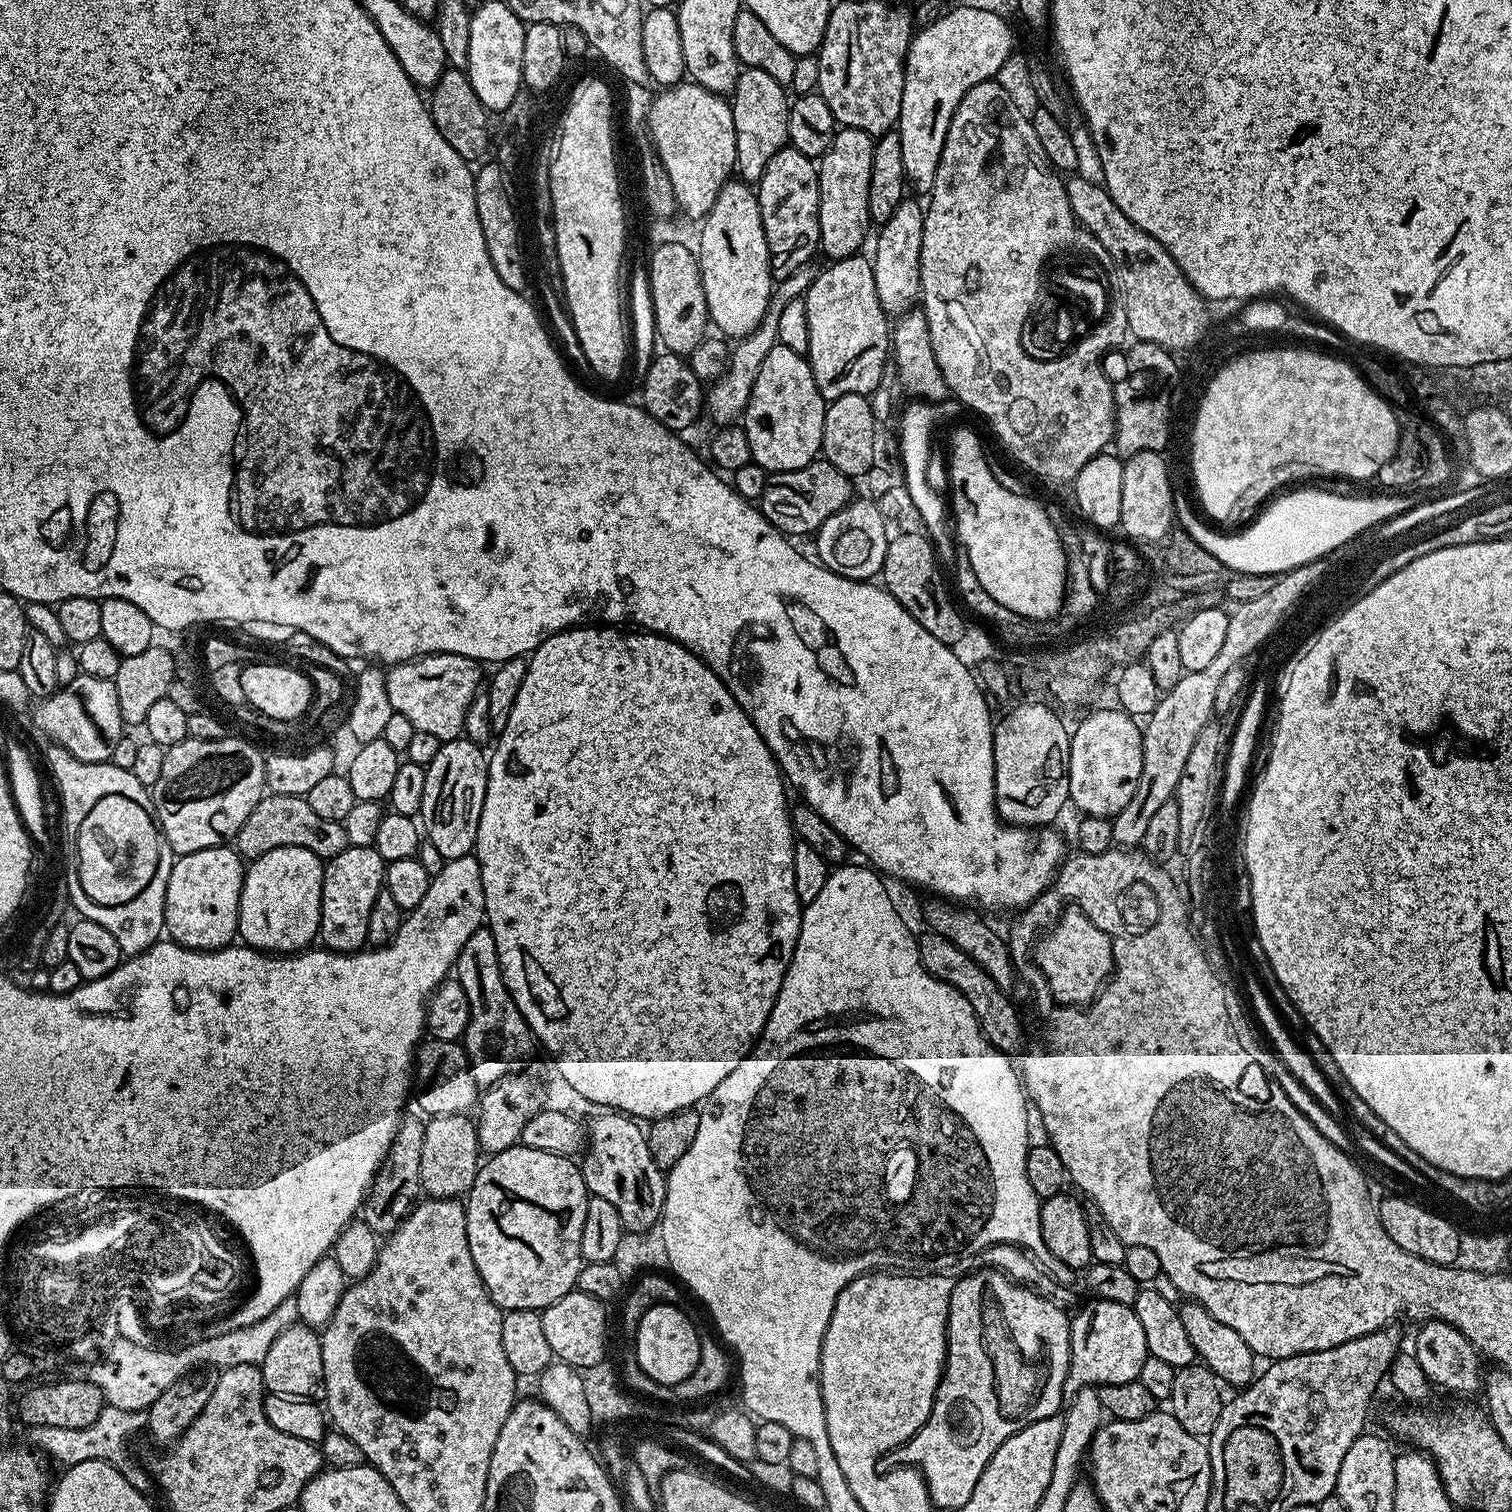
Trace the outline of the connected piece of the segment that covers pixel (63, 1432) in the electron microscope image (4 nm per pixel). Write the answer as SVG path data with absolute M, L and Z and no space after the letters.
M105 1405L99 1412L98 1418L90 1426L80 1428L31 1425L28 1429L28 1441L35 1449L42 1451L45 1455L58 1460L65 1467L72 1467L78 1462L106 1461L107 1464L115 1466L134 1490L144 1495L151 1495L155 1491L155 1477L142 1466L141 1462L132 1458L130 1440L148 1425L148 1409L138 1411L123 1410L118 1407Z

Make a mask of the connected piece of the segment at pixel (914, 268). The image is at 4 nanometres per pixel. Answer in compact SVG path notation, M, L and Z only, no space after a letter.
M905 198L900 201L894 214L881 225L876 240L876 254L872 256L875 270L875 289L878 290L879 304L890 316L900 316L909 311L919 299L920 260L922 230L924 229L923 207Z

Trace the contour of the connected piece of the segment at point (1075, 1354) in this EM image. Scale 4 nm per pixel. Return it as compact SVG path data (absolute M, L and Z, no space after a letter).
M1096 1300L1088 1320L1084 1320L1070 1336L1072 1363L1070 1384L1079 1390L1085 1386L1121 1384L1139 1377L1142 1362L1148 1354L1146 1334L1142 1334L1142 1322L1138 1322L1135 1307L1109 1300Z

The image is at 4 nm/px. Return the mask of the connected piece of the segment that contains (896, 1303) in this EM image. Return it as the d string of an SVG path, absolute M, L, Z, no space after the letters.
M881 1270L871 1274L865 1274L859 1276L857 1280L852 1280L842 1290L842 1294L838 1294L836 1299L836 1305L834 1310L830 1314L830 1322L826 1326L824 1331L824 1337L822 1338L822 1350L820 1351L820 1393L822 1394L822 1406L824 1407L824 1413L826 1414L826 1426L828 1427L828 1433L830 1434L830 1446L836 1452L836 1458L841 1468L848 1470L851 1469L852 1456L864 1456L864 1464L868 1468L872 1468L876 1464L876 1459L879 1456L887 1457L895 1448L900 1448L912 1437L913 1434L920 1429L926 1422L926 1418L930 1418L930 1410L934 1406L936 1401L936 1391L940 1385L940 1376L944 1372L944 1354L946 1351L946 1329L948 1326L948 1303L950 1302L950 1294L952 1293L952 1285L954 1283L953 1277L948 1274L889 1274L887 1271Z

